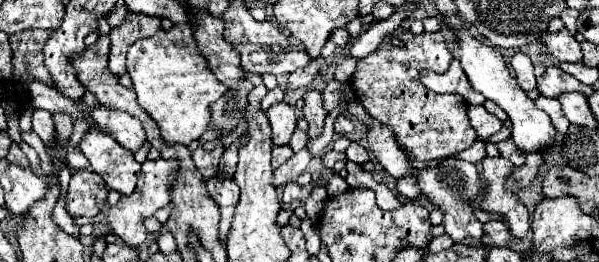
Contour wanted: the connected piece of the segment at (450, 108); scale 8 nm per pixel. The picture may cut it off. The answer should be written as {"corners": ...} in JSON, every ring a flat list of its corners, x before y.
{"corners":[[410,31,400,35,400,39,406,41,406,47,398,49,392,43,384,43,356,63,352,75,354,97,362,101,368,113,378,113,378,121,388,125,396,133,398,143,418,161,452,157,476,141,476,131,466,113,468,103,460,95,438,95,418,81,418,73,424,69,434,73,448,71,454,59,448,41,442,33,412,35]]}

